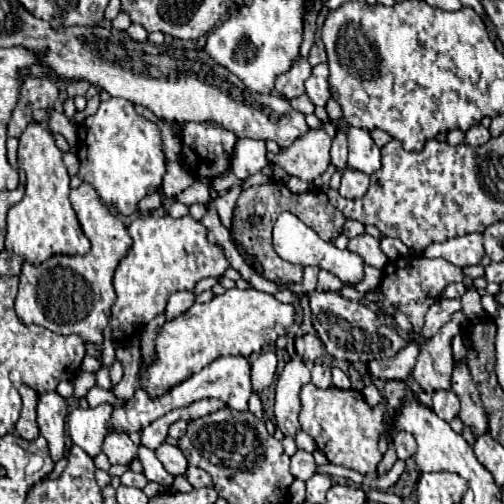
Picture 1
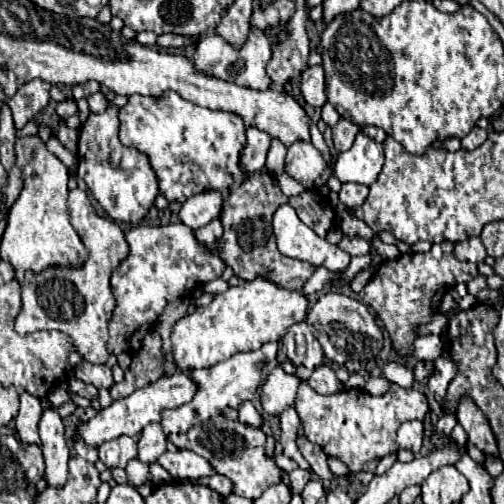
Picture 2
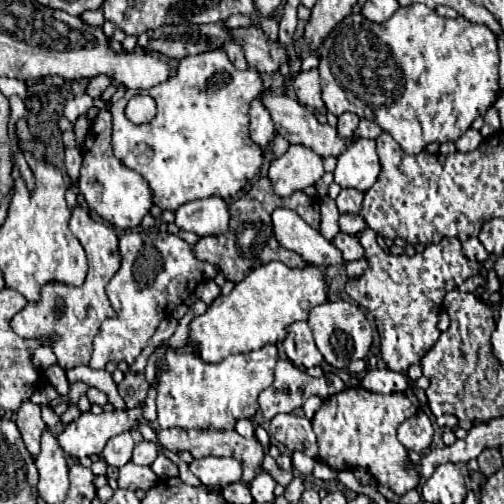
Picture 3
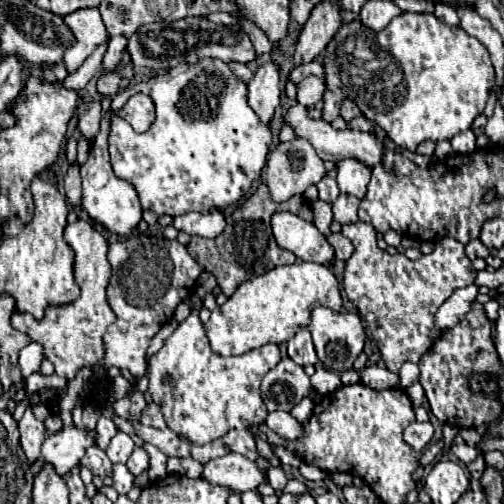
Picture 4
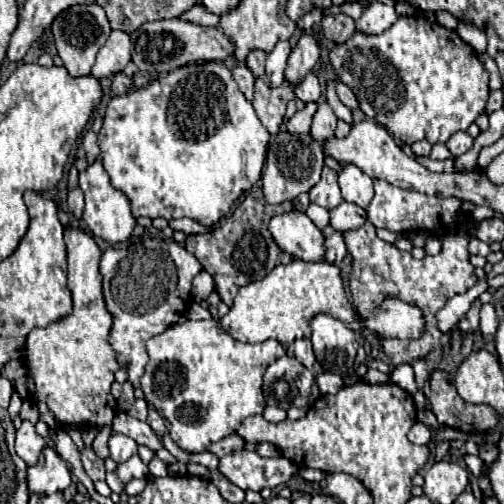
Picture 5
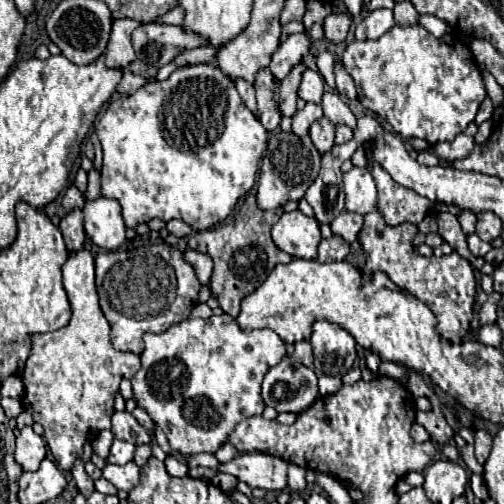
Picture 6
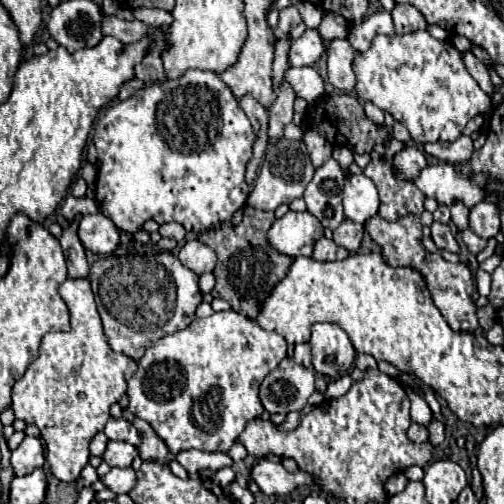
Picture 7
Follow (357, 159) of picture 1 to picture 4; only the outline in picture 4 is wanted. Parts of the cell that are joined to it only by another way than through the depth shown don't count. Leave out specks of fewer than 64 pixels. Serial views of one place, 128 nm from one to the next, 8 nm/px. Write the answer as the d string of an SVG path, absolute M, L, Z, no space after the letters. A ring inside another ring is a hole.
M352 158L338 162L338 188L340 188L340 192L352 194L362 200L366 196L368 182L370 182L370 168L368 166L364 166Z

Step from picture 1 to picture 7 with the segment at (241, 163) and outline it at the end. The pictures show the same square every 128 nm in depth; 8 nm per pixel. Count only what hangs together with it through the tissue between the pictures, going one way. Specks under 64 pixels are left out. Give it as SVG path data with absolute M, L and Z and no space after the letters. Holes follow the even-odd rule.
M308 28L290 48L288 66L312 66L324 54L324 44L318 30Z

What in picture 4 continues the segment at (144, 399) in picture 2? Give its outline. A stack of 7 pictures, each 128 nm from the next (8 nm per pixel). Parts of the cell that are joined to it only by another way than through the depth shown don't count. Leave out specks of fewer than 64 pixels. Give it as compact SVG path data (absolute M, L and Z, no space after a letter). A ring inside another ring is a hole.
M78 426L62 428L60 432L46 438L42 444L42 454L30 466L30 470L32 474L38 474L46 464L50 464L58 476L66 476L74 466L80 464L88 446L94 446L94 432L84 432Z

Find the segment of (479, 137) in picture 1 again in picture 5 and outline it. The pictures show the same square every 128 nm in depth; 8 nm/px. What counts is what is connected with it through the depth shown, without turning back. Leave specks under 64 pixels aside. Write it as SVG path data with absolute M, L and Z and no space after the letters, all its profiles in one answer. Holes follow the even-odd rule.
M456 132L448 142L446 148L452 152L452 156L462 156L464 152L468 152L472 148L472 136L468 132Z

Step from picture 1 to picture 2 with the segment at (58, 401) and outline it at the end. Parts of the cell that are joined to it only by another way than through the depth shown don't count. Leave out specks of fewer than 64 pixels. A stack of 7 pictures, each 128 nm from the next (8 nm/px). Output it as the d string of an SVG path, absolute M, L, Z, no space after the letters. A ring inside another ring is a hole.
M56 408L44 410L40 420L40 440L42 440L42 456L46 464L44 480L52 488L62 488L68 478L70 450L64 440L64 426Z

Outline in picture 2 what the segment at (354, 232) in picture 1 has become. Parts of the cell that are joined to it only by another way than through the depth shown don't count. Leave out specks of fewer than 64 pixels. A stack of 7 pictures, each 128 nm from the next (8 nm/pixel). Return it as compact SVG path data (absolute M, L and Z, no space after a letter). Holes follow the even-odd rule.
M378 238L372 240L373 246L376 248L378 254L383 260L394 260L400 256L400 251L394 244L385 244Z

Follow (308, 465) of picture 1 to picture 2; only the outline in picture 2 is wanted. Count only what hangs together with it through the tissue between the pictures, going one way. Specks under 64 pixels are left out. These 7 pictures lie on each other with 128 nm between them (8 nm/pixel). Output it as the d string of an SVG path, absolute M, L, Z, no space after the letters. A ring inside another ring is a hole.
M302 468L292 470L290 472L290 490L292 490L292 494L300 494L308 480L310 480L310 472L308 470L302 470Z

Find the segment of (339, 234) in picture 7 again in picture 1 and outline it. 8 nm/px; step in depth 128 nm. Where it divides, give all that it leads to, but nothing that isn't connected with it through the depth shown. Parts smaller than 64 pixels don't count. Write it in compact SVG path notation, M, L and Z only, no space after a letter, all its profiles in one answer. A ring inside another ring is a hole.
M344 170L342 174L342 184L340 184L340 196L356 200L362 198L368 192L368 176L364 176L362 172L352 172L352 170Z

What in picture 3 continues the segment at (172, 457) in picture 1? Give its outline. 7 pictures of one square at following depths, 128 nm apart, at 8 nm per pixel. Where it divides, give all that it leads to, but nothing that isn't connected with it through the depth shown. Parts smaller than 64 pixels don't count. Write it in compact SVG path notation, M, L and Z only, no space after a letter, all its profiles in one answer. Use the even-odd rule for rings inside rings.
M158 456L154 462L152 462L152 466L150 466L152 470L154 470L154 474L158 476L158 478L170 478L170 476L178 476L178 466L174 464L174 462L170 462L166 456ZM202 458L190 464L190 470L206 486L228 486L242 482L242 464L236 458Z

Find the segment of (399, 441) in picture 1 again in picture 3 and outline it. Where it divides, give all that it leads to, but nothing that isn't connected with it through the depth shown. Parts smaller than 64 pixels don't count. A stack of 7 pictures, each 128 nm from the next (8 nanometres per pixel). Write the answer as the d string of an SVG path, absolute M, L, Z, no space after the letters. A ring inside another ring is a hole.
M416 414L400 424L398 440L414 452L424 452L432 442L432 422L426 414Z

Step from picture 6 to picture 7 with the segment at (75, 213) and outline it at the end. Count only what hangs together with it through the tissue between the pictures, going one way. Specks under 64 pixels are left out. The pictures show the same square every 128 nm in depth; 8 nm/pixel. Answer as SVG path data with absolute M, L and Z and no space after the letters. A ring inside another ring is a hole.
M78 220L70 224L70 228L66 228L62 232L60 244L66 256L66 266L68 266L68 276L70 278L86 278L90 274L88 262L86 262L86 254L84 254L84 246L80 244L78 236L76 236L76 228L78 228Z

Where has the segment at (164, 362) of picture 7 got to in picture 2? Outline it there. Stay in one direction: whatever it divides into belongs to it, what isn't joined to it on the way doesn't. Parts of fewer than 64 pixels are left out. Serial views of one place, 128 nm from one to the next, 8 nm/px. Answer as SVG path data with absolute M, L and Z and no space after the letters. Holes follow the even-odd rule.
M268 342L258 350L252 352L238 352L232 358L212 366L212 368L202 368L202 370L188 370L190 380L196 384L196 394L190 402L178 406L178 408L170 408L162 412L162 430L164 434L178 434L178 432L188 432L192 426L206 422L210 416L218 416L222 414L222 410L226 406L238 410L238 406L244 400L252 400L256 394L256 388L262 382L262 368L272 362L276 358L276 350L278 344L276 342Z

